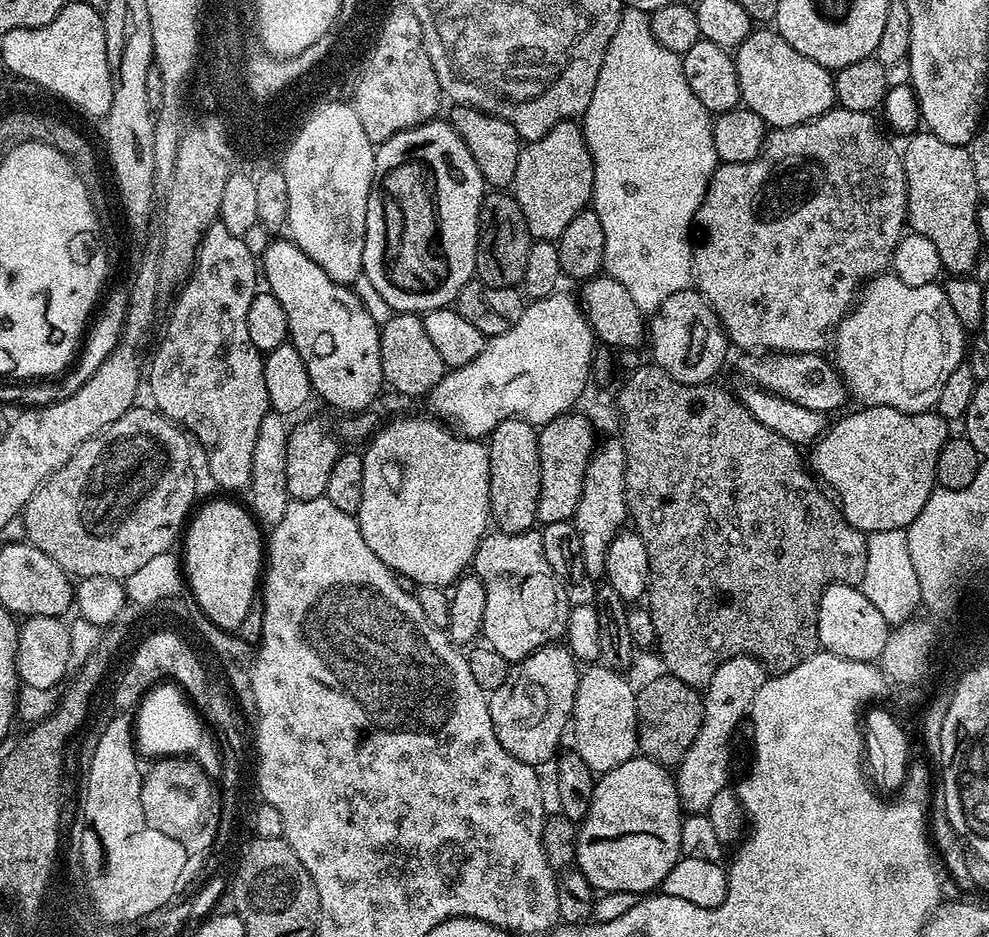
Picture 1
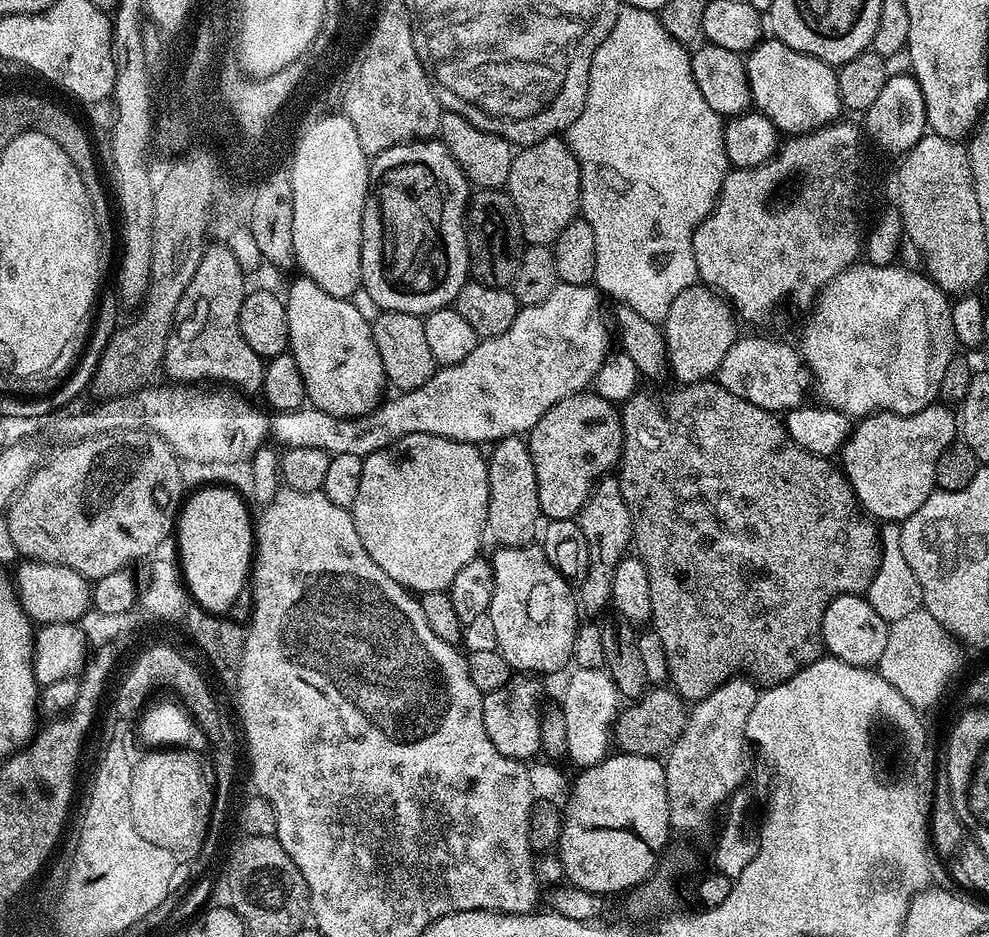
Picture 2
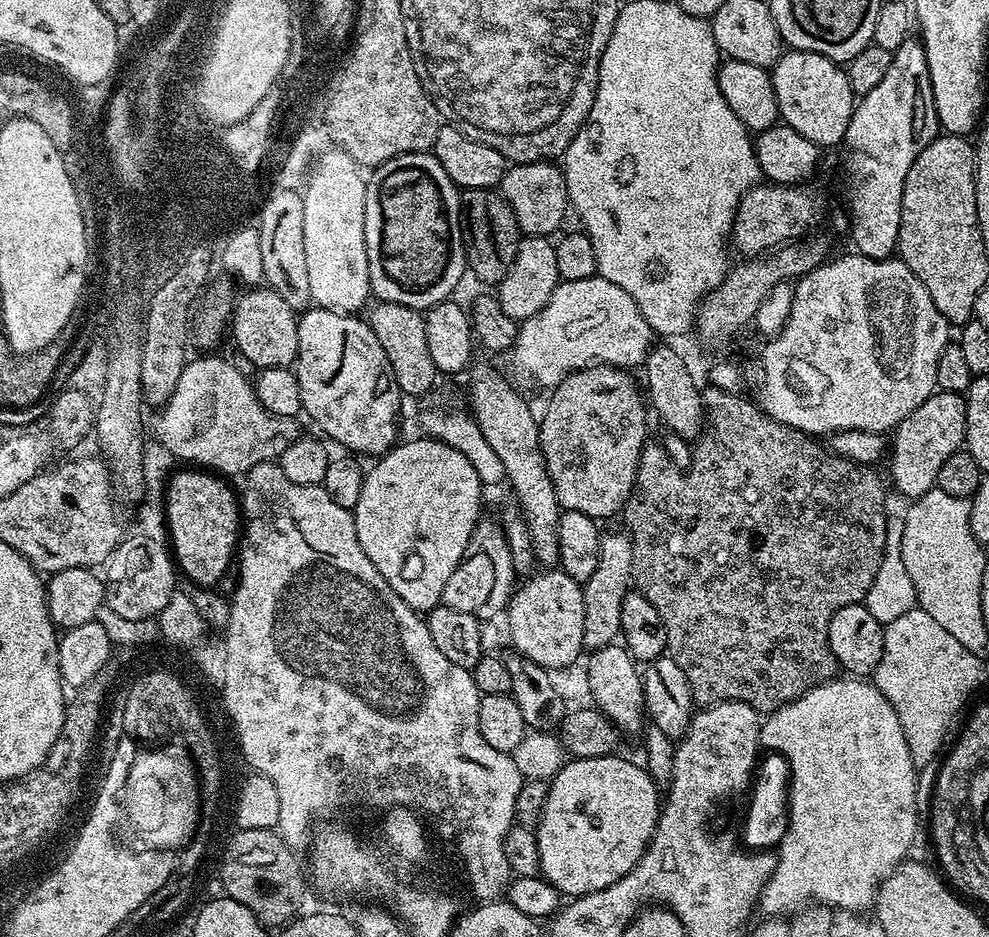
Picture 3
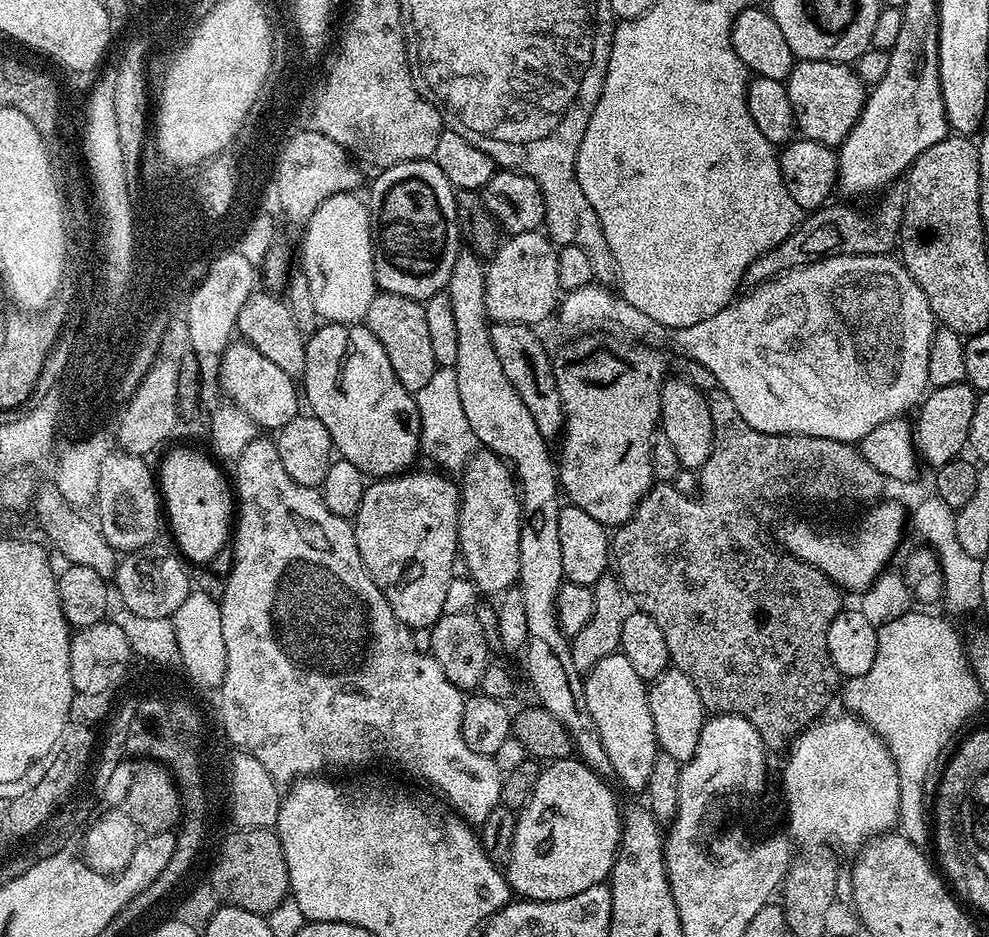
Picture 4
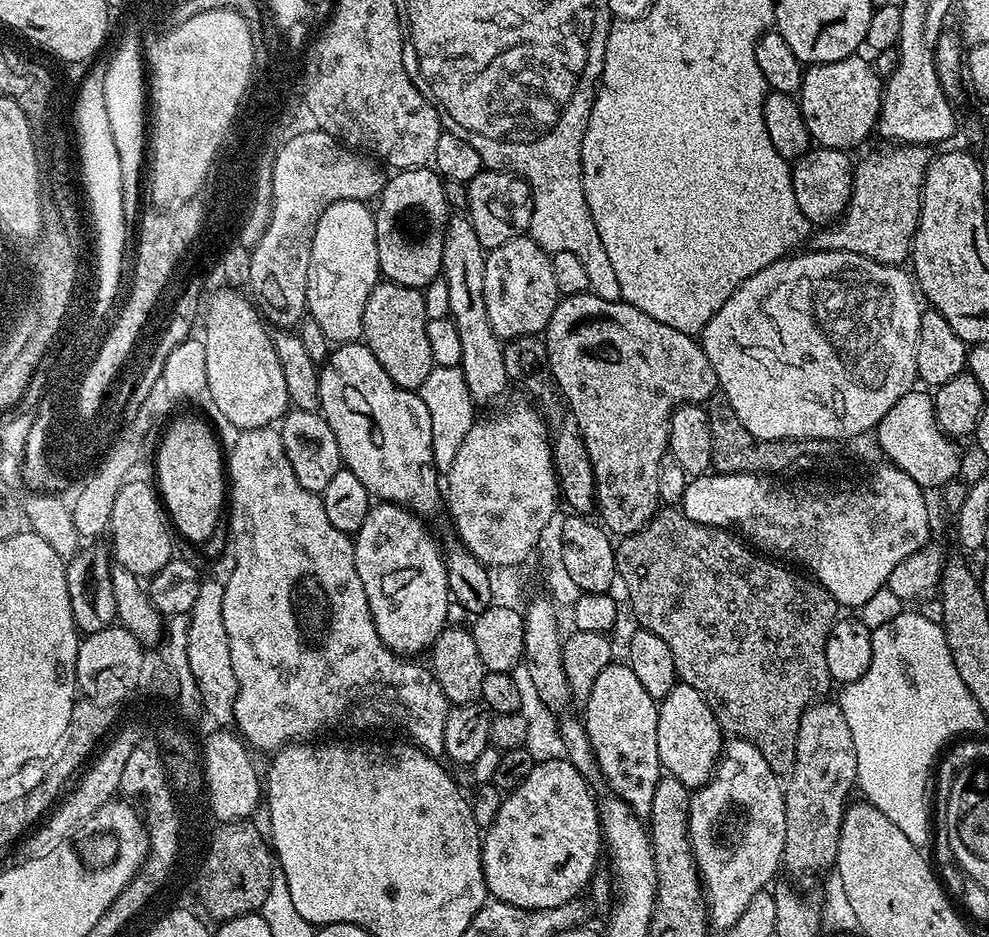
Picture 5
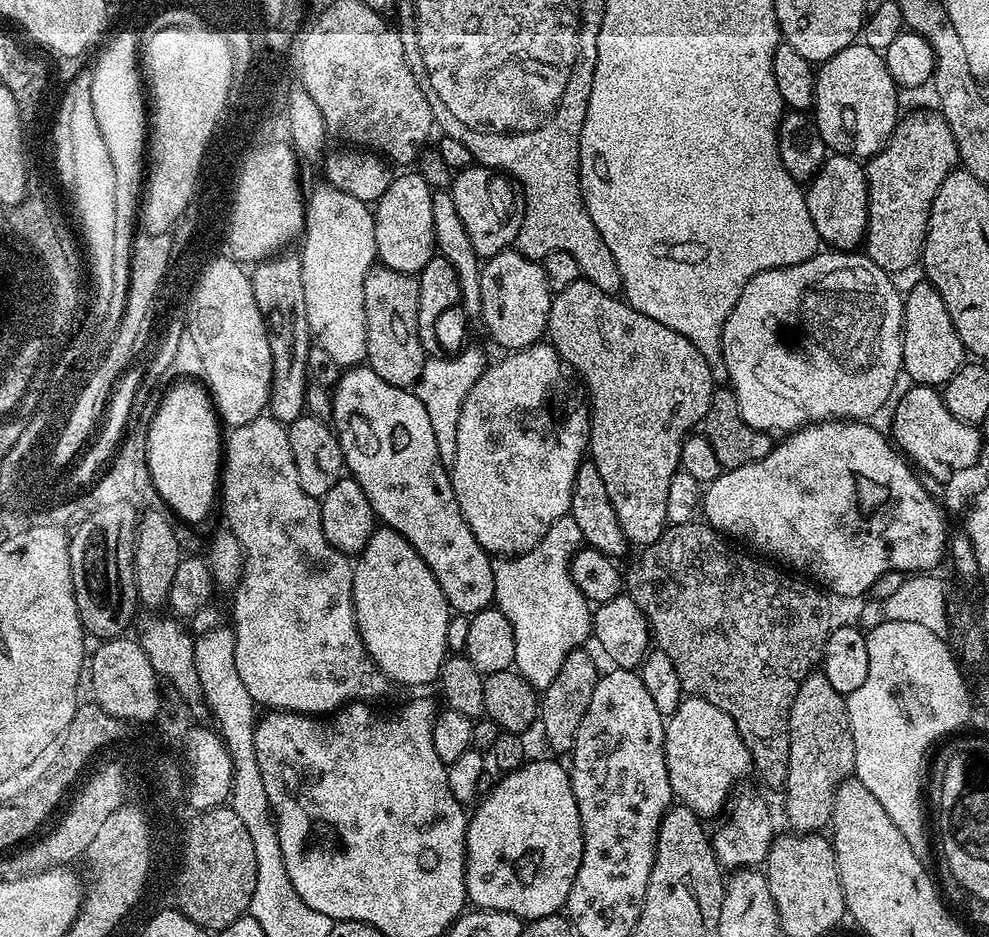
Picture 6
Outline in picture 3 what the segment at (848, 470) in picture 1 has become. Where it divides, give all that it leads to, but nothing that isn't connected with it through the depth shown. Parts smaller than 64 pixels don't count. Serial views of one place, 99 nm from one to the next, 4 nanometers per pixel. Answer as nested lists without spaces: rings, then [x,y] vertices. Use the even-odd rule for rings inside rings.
[[[933,392],[914,414],[907,416],[903,422],[891,433],[890,436],[890,459],[887,461],[888,472],[892,475],[892,484],[907,498],[915,498],[926,494],[931,488],[936,487],[938,470],[955,452],[964,448],[964,435],[966,434],[966,402],[959,392]]]

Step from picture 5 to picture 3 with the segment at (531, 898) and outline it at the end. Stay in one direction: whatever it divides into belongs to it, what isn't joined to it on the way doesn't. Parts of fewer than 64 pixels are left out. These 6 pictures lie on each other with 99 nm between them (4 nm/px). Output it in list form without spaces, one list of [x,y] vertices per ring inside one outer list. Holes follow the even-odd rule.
[[[619,754],[569,759],[549,783],[548,797],[534,831],[540,855],[539,875],[556,887],[564,898],[585,896],[618,882],[630,871],[648,848],[660,818],[662,796],[647,767],[623,760]]]

